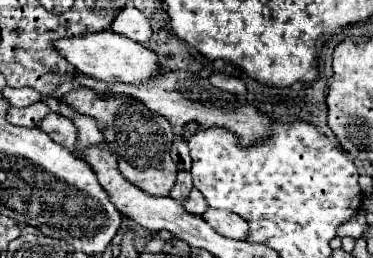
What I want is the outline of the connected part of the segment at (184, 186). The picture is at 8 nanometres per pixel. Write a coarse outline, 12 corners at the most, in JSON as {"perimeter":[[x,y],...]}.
{"perimeter":[[178,170],[170,198],[182,202],[192,190],[192,174]]}

